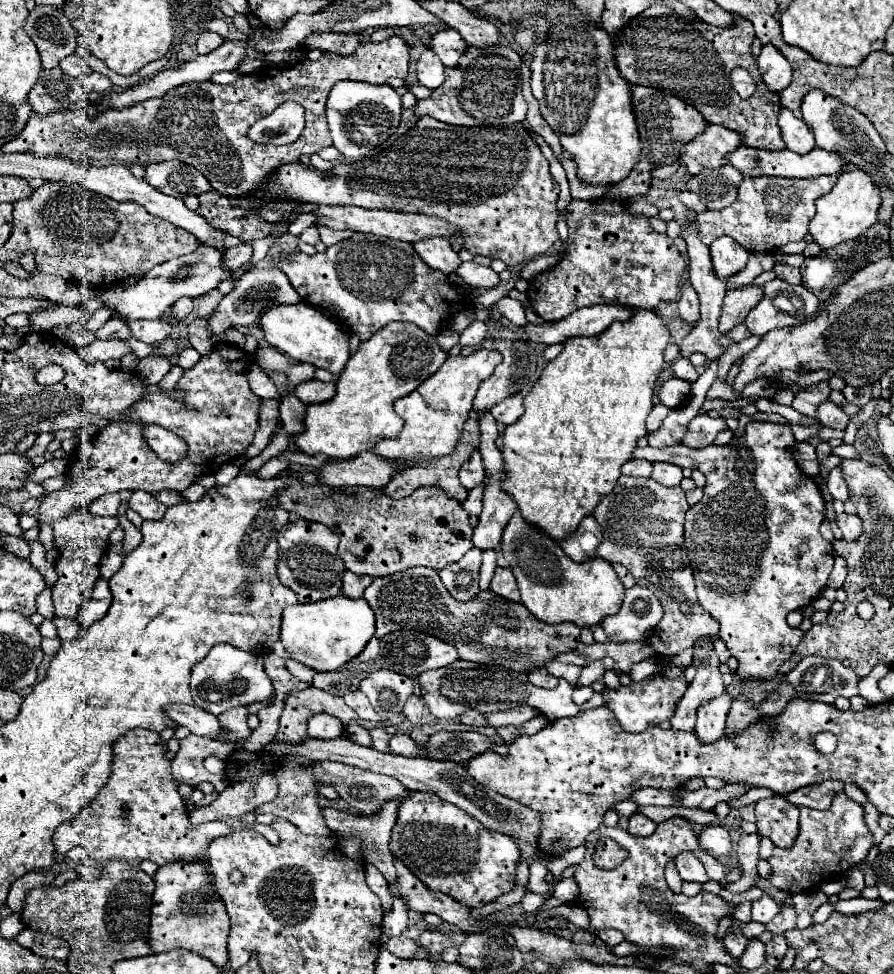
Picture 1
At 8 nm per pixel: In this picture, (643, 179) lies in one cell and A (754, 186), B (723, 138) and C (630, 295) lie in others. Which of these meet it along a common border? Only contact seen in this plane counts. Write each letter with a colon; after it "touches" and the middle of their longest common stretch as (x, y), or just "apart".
A: apart
B: touches (692, 140)
C: touches (616, 198)

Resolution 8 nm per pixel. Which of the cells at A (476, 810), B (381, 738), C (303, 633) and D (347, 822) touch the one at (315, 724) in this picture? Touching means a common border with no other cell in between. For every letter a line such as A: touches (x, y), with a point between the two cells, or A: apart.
A: touches (328, 739)
B: apart
C: apart
D: apart

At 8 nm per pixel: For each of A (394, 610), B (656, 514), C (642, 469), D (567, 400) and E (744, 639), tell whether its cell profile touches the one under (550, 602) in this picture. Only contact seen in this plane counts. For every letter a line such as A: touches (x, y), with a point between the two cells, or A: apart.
A: touches (543, 621)
B: touches (604, 560)
C: apart
D: touches (537, 527)
E: apart

